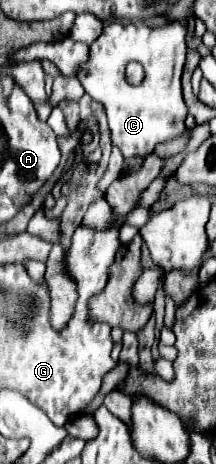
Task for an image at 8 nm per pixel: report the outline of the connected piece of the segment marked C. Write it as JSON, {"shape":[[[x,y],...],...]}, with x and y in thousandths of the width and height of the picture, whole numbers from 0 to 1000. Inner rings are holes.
{"shape":[[[523,45],[486,54],[449,88],[421,93],[412,131],[366,144],[356,170],[431,218],[486,226],[514,304],[560,321],[579,343],[681,334],[718,313],[810,300],[856,282],[847,261],[866,252],[866,231],[838,209],[838,157],[866,114],[856,75],[866,63],[829,45],[718,63]],[[597,131],[634,131],[671,149],[671,170],[634,188],[579,175],[579,144]]]}

